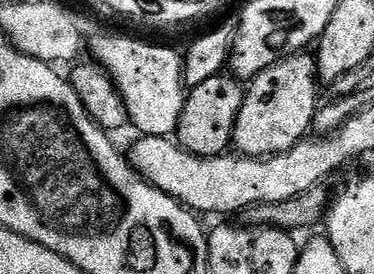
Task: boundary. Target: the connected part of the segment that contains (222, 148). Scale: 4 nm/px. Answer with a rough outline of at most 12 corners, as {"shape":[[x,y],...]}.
{"shape":[[206,78],[187,93],[174,136],[195,156],[229,151],[246,88]]}

